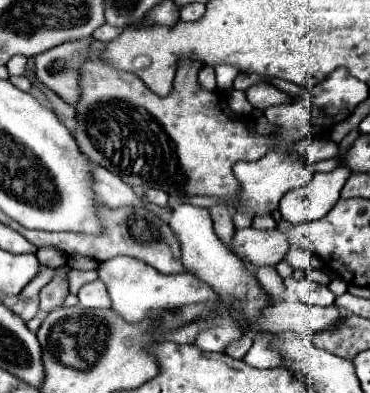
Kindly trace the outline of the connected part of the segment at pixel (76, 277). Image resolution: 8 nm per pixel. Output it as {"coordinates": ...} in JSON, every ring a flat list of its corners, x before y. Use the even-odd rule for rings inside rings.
{"coordinates":[[69,270,67,272,67,288,69,288,69,294,77,294,77,290,85,284,85,282,91,282,97,278,97,270]]}

